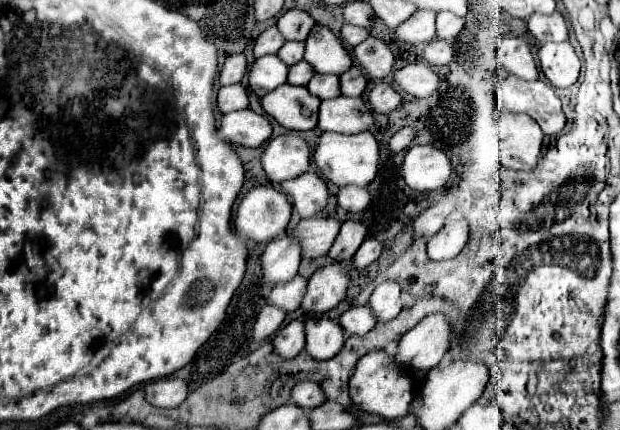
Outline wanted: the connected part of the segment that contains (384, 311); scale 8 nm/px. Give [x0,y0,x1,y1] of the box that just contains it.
[368,281,402,321]

